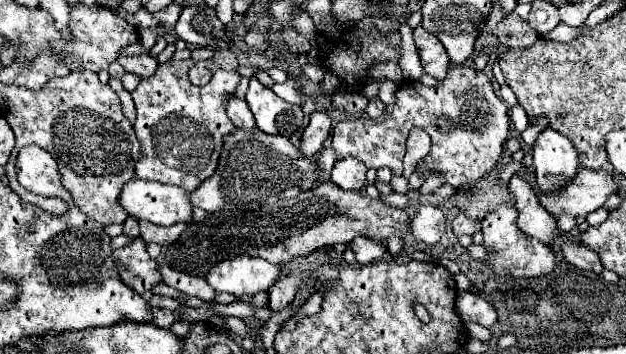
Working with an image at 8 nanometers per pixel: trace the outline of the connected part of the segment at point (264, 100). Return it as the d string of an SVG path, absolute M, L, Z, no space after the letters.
M257 77L249 79L245 101L255 117L257 127L263 133L291 137L303 125L303 111L299 105L291 105L277 97Z

